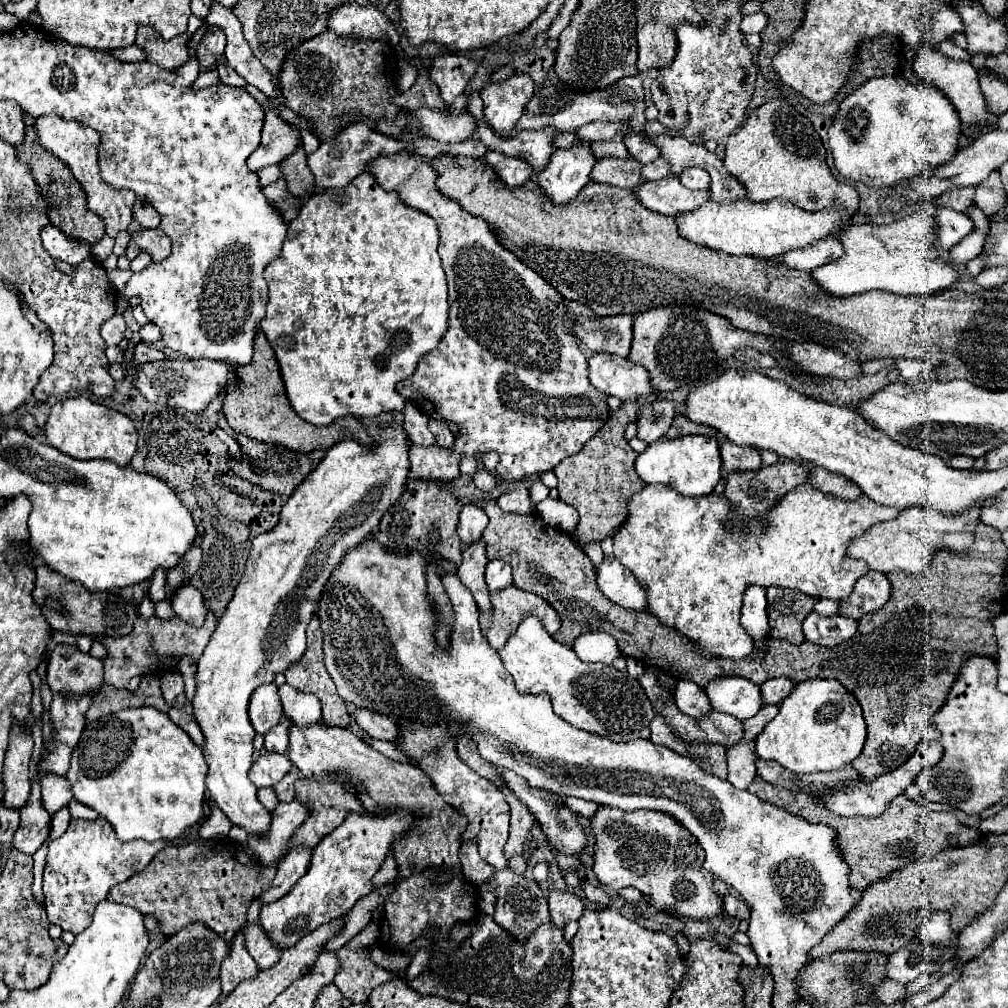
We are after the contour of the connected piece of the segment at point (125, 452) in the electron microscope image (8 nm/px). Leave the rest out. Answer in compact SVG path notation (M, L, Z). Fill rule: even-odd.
M76 396L76 398L66 398L62 402L56 402L50 408L50 416L44 426L44 436L52 448L60 450L66 456L72 456L76 460L104 458L118 466L130 464L136 452L136 440L138 440L134 422L128 416L116 410L110 410L102 404L96 404L86 396Z

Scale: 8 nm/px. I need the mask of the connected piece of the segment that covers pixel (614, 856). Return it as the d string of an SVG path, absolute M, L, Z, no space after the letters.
M600 806L592 822L592 832L596 834L596 862L594 874L596 878L612 890L622 888L636 888L648 900L648 904L666 914L674 914L676 918L694 918L694 920L708 920L716 916L726 916L722 896L712 888L714 876L702 866L704 864L704 850L700 848L698 840L674 818L666 814L658 814L652 810L634 810L630 814L622 810L614 810L608 806Z

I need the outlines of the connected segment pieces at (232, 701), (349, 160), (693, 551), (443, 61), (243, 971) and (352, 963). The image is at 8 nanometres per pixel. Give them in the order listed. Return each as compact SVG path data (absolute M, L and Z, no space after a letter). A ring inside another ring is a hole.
M394 412L388 424L378 422L380 440L374 446L362 446L356 440L342 440L326 452L320 464L302 480L300 486L288 496L282 508L280 522L270 532L264 532L252 540L252 550L246 562L246 572L236 586L234 598L230 600L226 612L218 620L214 634L198 660L196 672L196 694L192 698L194 718L206 738L204 758L208 762L206 786L216 806L230 818L232 824L244 828L248 834L264 834L270 828L270 814L256 798L256 786L248 780L248 770L252 766L252 740L256 736L250 718L248 702L252 692L262 684L272 684L276 674L284 672L296 664L306 652L306 626L316 612L318 598L326 580L330 578L334 566L342 560L346 548L360 544L368 534L372 534L386 510L402 496L406 480L410 476L410 440L402 428L404 416Z
M350 124L346 126L340 134L336 134L334 138L324 140L316 152L312 152L308 156L308 168L312 170L314 178L316 178L316 186L318 188L340 188L350 184L358 174L362 174L366 170L366 162L372 162L378 156L386 156L386 154L398 154L398 152L412 152L412 154L420 154L422 158L434 158L438 154L458 154L458 156L472 156L472 158L482 158L484 154L490 152L490 148L480 142L480 140L470 140L470 142L458 142L454 146L442 146L442 142L434 142L432 138L416 138L410 142L402 142L402 140L394 140L394 138L386 138L384 134L374 132L370 126L366 124Z
M808 482L806 484L800 484L796 486L794 490L790 490L788 494L782 496L782 500L778 500L770 510L766 510L766 514L762 516L762 522L764 522L764 532L762 534L752 534L748 530L744 530L742 526L734 526L734 530L730 530L728 522L730 522L730 512L732 512L732 506L728 502L728 498L724 494L706 494L706 496L698 496L698 498L688 498L688 496L682 496L678 494L676 490L672 490L670 486L662 486L662 484L646 484L640 492L634 494L634 498L628 500L628 516L624 520L624 524L616 530L618 534L614 534L614 554L616 558L628 568L632 570L632 574L636 576L636 580L640 582L640 586L644 588L646 592L646 602L648 602L648 610L650 614L654 614L664 626L670 626L674 632L678 632L680 636L684 638L690 638L696 646L698 646L698 652L704 656L704 658L732 658L732 660L738 660L738 658L746 658L750 656L750 652L754 650L754 642L752 638L748 636L748 632L742 628L740 624L740 608L742 608L742 596L746 592L748 586L752 584L758 584L762 588L768 588L768 586L782 586L782 588L792 588L792 590L798 590L802 594L808 594L812 598L830 598L830 600L842 600L846 598L856 580L868 572L868 566L864 562L858 562L858 560L852 560L852 558L846 558L846 546L850 542L850 538L856 538L858 534L866 532L870 526L874 526L874 522L882 522L882 520L890 520L890 518L896 518L898 516L898 508L892 508L892 506L882 506L878 502L872 502L868 496L858 496L856 500L852 502L846 502L838 496L832 496L832 494L824 494L820 490L816 490L814 486L810 486Z
M442 54L432 62L432 80L440 88L440 98L446 104L452 104L456 96L466 92L466 84L478 68L478 60L466 56Z
M238 930L234 940L230 942L230 952L220 964L220 982L222 982L222 994L230 994L242 980L254 978L258 974L258 966L254 958L248 954L244 946L244 934Z
M342 946L336 952L336 958L340 970L334 976L334 984L350 1002L368 1002L368 996L376 986L394 978L390 970L384 970L370 960L370 948L350 950L348 946Z

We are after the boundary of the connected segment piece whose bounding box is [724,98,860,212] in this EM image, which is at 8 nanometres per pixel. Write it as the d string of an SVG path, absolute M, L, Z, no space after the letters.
M772 98L760 108L750 110L746 124L730 134L724 166L746 186L748 200L752 202L784 198L808 212L824 210L830 202L846 202L850 210L858 210L860 198L856 188L832 176L826 164L826 150L812 122L780 98Z

